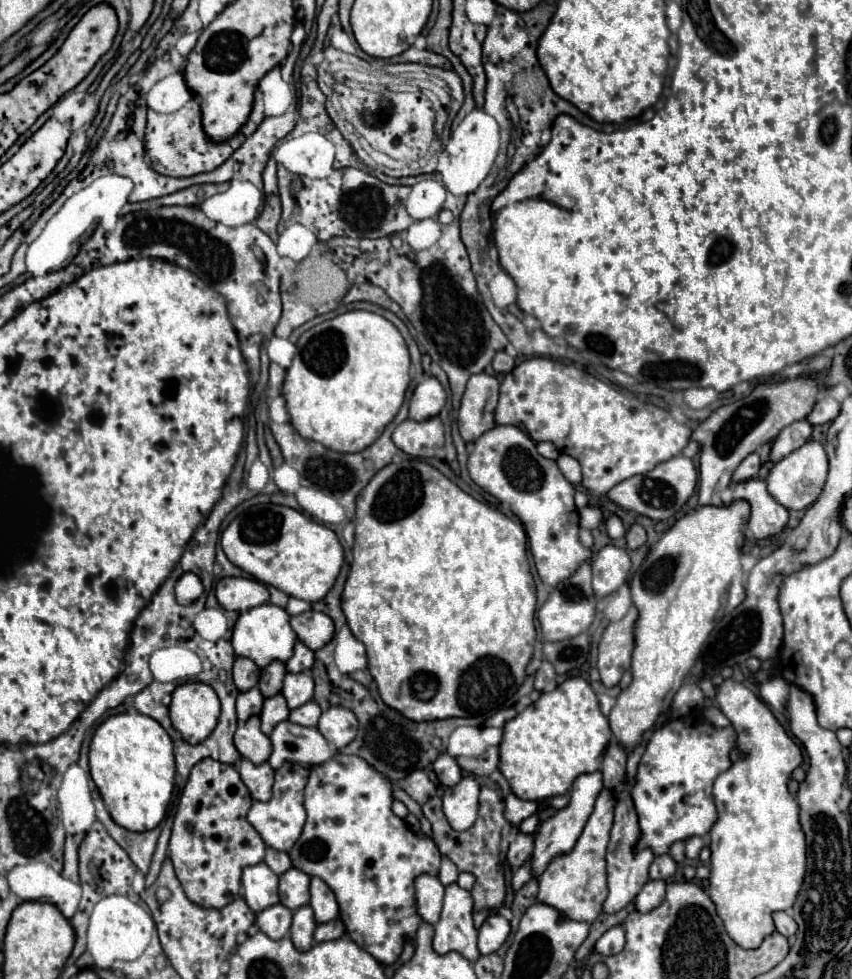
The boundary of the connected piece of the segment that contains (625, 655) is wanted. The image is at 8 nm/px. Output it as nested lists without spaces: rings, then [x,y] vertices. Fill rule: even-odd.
[[[630,607],[624,619],[610,623],[604,629],[604,635],[598,647],[598,671],[604,687],[618,685],[622,673],[630,669],[636,619],[638,619],[638,609]]]

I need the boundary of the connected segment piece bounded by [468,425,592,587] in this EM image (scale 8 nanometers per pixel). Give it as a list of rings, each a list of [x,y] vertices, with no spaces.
[[[498,425],[484,433],[478,441],[474,451],[468,457],[468,473],[472,481],[500,499],[500,503],[508,503],[512,513],[522,521],[524,531],[530,541],[530,551],[538,569],[538,575],[544,585],[556,587],[560,581],[572,577],[576,569],[592,559],[592,551],[584,547],[578,541],[578,517],[576,517],[576,507],[574,507],[574,487],[566,481],[566,477],[560,473],[556,461],[550,461],[542,457],[536,451],[536,443],[518,427],[514,425]]]

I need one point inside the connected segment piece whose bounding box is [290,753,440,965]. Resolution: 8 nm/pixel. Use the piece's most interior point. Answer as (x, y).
(370, 858)

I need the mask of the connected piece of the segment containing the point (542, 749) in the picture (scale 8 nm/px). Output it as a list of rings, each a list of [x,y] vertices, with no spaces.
[[[568,677],[550,693],[528,705],[522,713],[504,725],[504,739],[500,743],[500,771],[512,787],[512,793],[524,801],[542,801],[556,795],[566,795],[578,775],[594,773],[600,769],[604,749],[612,739],[608,719],[600,713],[596,693],[582,677]]]

